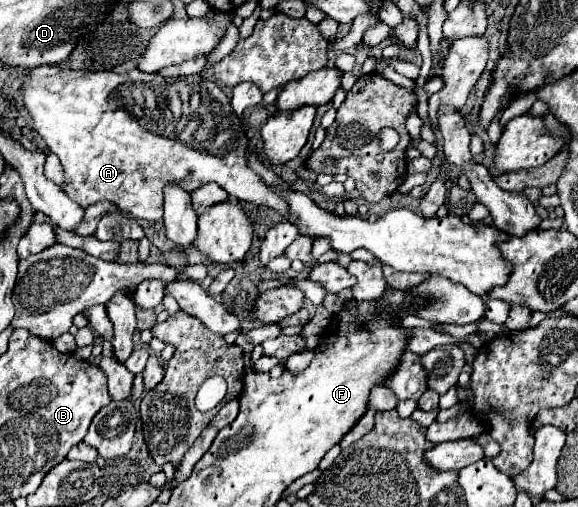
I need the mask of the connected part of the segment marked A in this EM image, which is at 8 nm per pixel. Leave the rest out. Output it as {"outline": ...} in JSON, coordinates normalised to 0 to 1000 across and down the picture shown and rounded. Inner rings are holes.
{"outline":[[[67,130],[67,134],[57,134],[47,150],[43,150],[43,170],[40,170],[40,193],[43,193],[43,205],[47,205],[47,217],[57,233],[57,249],[61,256],[67,260],[67,268],[74,268],[74,276],[81,280],[85,296],[92,304],[102,308],[106,316],[106,327],[112,335],[112,379],[116,387],[123,387],[123,394],[133,394],[133,402],[140,410],[151,410],[164,398],[175,398],[175,394],[189,394],[196,398],[209,418],[220,418],[227,422],[230,430],[237,434],[258,434],[258,438],[279,438],[282,434],[282,371],[289,363],[310,363],[320,379],[337,379],[337,371],[348,371],[351,363],[362,363],[362,359],[372,359],[379,363],[393,383],[407,387],[410,394],[417,398],[431,398],[431,402],[441,402],[441,406],[458,406],[458,410],[469,410],[476,418],[483,418],[493,434],[507,438],[517,458],[524,465],[538,465],[538,469],[569,469],[573,473],[573,489],[583,493],[583,497],[593,497],[593,501],[607,501],[611,493],[618,489],[631,489],[638,493],[649,509],[656,509],[663,521],[673,521],[680,525],[683,533],[694,533],[694,536],[753,536],[753,540],[763,540],[770,548],[777,548],[780,556],[787,560],[801,560],[808,572],[815,572],[818,580],[825,584],[843,584],[843,576],[849,576],[849,568],[856,564],[870,564],[877,560],[877,544],[884,544],[884,521],[877,521],[877,513],[870,513],[860,481],[863,477],[874,477],[881,469],[881,462],[860,454],[856,446],[815,446],[815,442],[804,442],[794,426],[770,426],[770,430],[728,430],[721,422],[715,422],[711,414],[701,414],[701,410],[687,410],[687,414],[673,414],[663,430],[656,430],[652,438],[638,438],[638,434],[628,434],[621,426],[587,426],[580,418],[566,418],[559,410],[552,410],[531,383],[524,379],[514,379],[514,375],[486,375],[479,367],[465,367],[452,355],[452,347],[431,331],[427,323],[427,292],[431,292],[431,276],[424,272],[420,264],[420,252],[417,252],[417,237],[410,233],[410,225],[403,221],[400,213],[400,201],[396,193],[389,189],[389,181],[379,174],[375,162],[362,158],[362,154],[351,154],[344,146],[334,146],[334,150],[310,150],[310,154],[282,154],[275,146],[247,146],[240,138],[227,138],[227,142],[216,142],[216,146],[199,146],[199,142],[126,142],[126,138],[106,138],[99,130]],[[365,237],[365,264],[341,264],[351,249],[351,241]]]}

